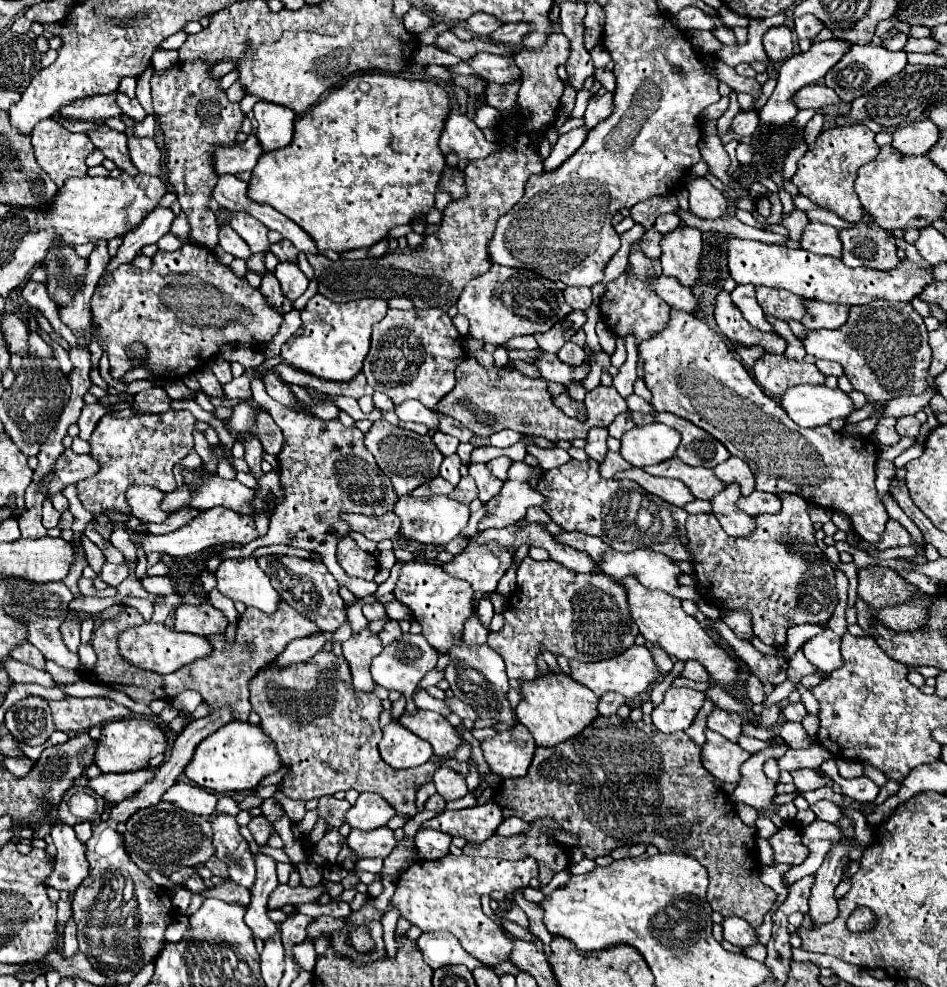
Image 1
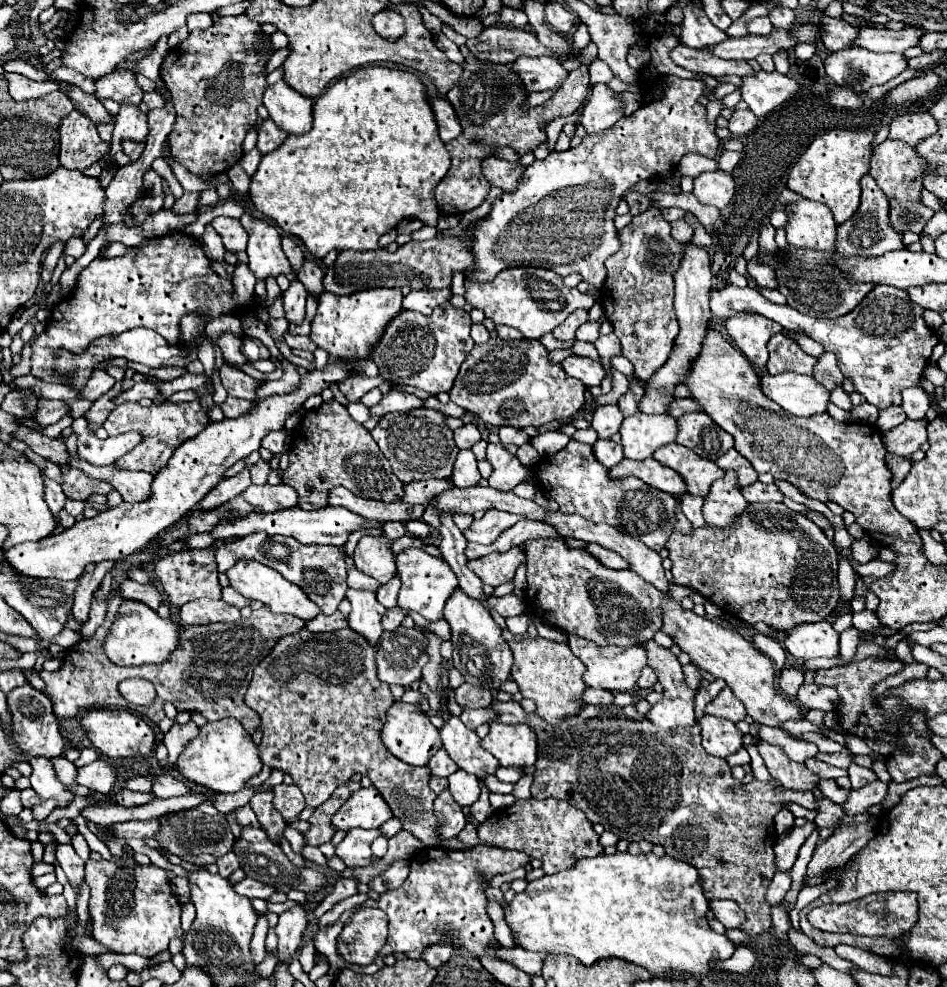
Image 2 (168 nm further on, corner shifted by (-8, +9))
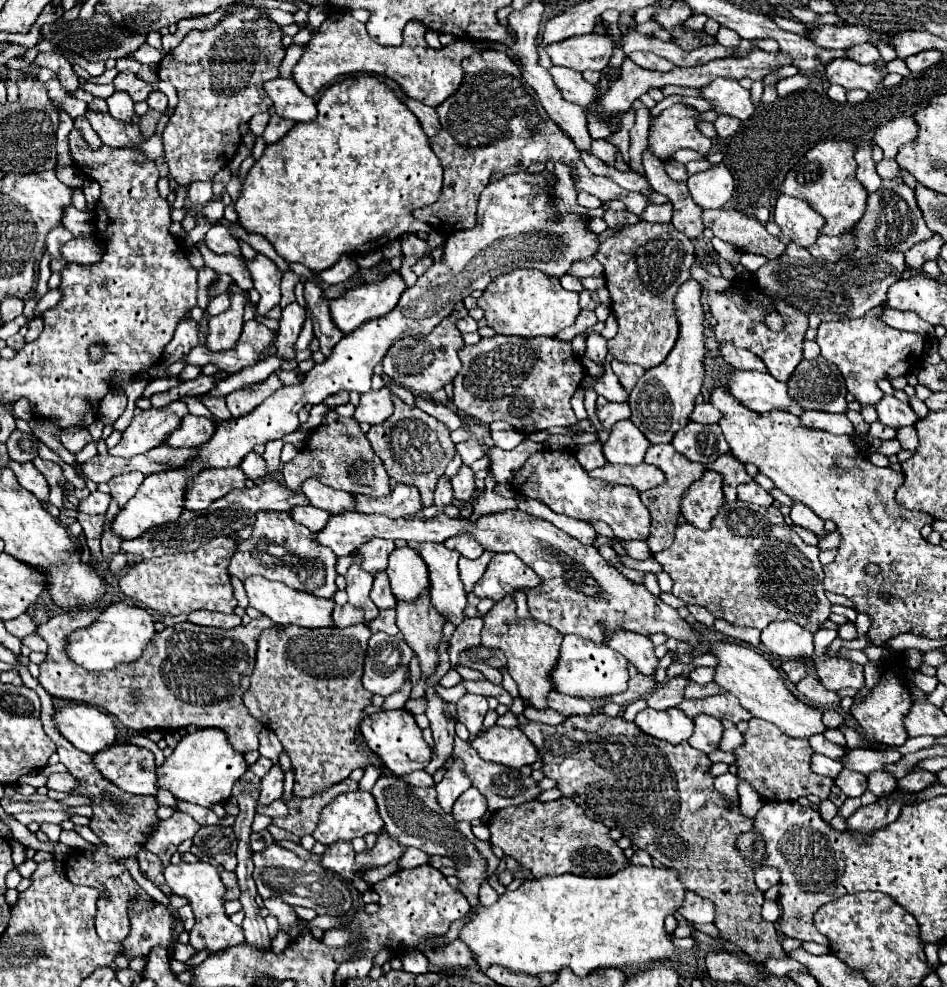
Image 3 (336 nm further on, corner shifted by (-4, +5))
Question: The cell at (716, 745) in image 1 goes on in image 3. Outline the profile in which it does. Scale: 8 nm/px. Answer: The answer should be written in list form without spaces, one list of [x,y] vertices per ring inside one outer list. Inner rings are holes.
[[[701,714],[701,716],[693,718],[693,724],[695,724],[695,732],[689,738],[689,744],[693,748],[705,752],[705,754],[719,750],[719,742],[721,742],[721,736],[723,736],[721,722],[713,716]]]

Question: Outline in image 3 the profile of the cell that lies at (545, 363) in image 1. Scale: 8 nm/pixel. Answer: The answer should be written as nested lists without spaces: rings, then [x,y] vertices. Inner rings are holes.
[[[608,353],[607,366],[605,366],[605,374],[603,374],[603,378],[591,378],[591,376],[585,376],[583,386],[585,386],[585,388],[593,388],[597,394],[605,396],[605,398],[611,400],[611,402],[625,402],[629,394],[621,388],[617,376],[615,376],[613,370],[611,370],[610,364],[613,360],[613,356]]]

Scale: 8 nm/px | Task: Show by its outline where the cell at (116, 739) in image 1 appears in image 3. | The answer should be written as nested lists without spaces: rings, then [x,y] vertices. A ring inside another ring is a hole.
[[[67,704],[55,712],[59,732],[79,750],[97,754],[101,748],[115,744],[117,728],[109,714],[103,714],[95,706]]]

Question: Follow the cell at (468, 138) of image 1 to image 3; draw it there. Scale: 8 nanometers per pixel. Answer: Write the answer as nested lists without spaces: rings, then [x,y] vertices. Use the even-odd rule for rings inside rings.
[[[407,98],[405,104],[407,104],[407,108],[409,108],[417,118],[419,118],[421,128],[425,130],[425,134],[427,134],[429,138],[433,138],[433,136],[437,136],[437,132],[441,132],[439,116],[437,116],[437,110],[435,110],[433,106],[421,104],[421,102],[413,100],[413,98]]]

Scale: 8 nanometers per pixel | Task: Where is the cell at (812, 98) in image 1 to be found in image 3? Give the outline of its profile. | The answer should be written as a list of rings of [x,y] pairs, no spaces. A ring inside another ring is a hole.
[[[717,78],[703,88],[703,98],[707,98],[719,114],[731,114],[739,120],[747,120],[755,112],[755,102],[751,90],[743,88],[733,78]]]

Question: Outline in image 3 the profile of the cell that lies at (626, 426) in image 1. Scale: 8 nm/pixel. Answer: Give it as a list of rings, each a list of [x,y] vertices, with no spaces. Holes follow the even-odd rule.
[[[617,360],[611,362],[611,368],[613,368],[615,376],[619,378],[619,382],[625,386],[625,392],[629,392],[629,390],[637,384],[637,380],[643,376],[643,372],[645,372],[641,366],[621,364],[621,362],[617,362]]]

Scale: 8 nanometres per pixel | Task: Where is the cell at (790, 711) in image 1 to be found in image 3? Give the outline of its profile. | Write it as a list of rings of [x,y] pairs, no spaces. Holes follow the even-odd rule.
[[[809,674],[807,678],[803,678],[799,684],[797,684],[797,692],[809,702],[809,704],[813,704],[813,706],[819,706],[819,708],[839,708],[839,704],[841,704],[841,698],[835,694],[835,692],[831,692],[831,690],[827,690],[823,684],[819,684],[819,680],[817,680],[817,676],[813,676],[813,674]]]

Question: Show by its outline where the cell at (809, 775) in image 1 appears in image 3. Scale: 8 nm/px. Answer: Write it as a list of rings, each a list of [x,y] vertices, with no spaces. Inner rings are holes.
[[[813,754],[813,758],[811,758],[811,768],[813,768],[815,774],[819,774],[819,776],[829,776],[829,778],[833,778],[833,780],[835,780],[835,778],[839,776],[839,772],[843,770],[841,762],[831,760],[831,758],[823,756],[823,754]]]

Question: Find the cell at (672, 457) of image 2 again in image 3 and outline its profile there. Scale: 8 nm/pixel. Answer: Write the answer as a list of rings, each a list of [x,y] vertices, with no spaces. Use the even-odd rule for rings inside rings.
[[[671,444],[651,446],[649,452],[645,454],[645,462],[655,464],[657,468],[661,468],[665,472],[665,482],[661,486],[657,486],[653,490],[647,490],[647,492],[641,492],[641,500],[651,512],[651,536],[647,538],[647,544],[649,544],[651,552],[661,552],[661,550],[669,548],[671,542],[673,542],[673,534],[675,534],[677,518],[681,514],[681,500],[683,500],[685,490],[705,474],[705,466],[687,460]]]

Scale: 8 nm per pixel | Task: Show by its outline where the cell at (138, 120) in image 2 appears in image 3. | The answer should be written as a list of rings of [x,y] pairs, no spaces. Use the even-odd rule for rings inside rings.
[[[113,92],[113,96],[107,98],[107,104],[109,104],[109,114],[115,120],[123,124],[131,124],[135,110],[133,110],[133,100],[129,98],[127,92]]]

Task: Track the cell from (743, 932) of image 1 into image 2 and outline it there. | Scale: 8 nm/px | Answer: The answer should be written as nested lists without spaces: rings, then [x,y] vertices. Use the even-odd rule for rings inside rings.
[[[711,900],[709,908],[725,928],[739,928],[741,920],[745,920],[745,914],[733,904],[733,900]]]

